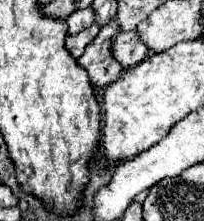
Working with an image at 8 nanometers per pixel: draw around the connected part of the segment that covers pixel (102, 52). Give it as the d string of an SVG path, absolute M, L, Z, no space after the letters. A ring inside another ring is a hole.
M112 20L108 26L100 28L98 36L86 46L86 52L78 58L78 64L88 72L92 86L108 86L122 74L122 66L112 58L112 52L108 50L108 38L112 34L118 34L116 20Z

